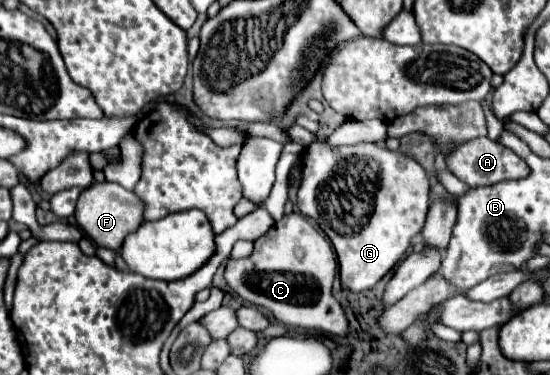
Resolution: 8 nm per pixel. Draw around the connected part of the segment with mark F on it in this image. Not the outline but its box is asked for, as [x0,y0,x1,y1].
[76,183,144,251]

